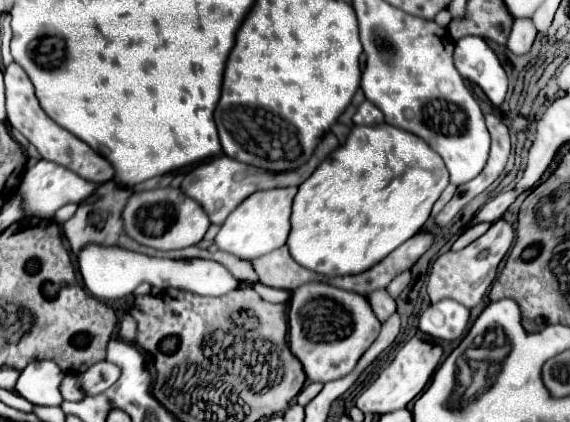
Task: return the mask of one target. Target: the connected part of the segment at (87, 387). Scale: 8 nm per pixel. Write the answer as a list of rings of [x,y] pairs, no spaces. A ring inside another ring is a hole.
[[[100,361],[92,365],[88,371],[78,375],[78,383],[86,395],[98,395],[100,391],[106,391],[110,385],[114,385],[120,377],[122,369],[114,363]]]

